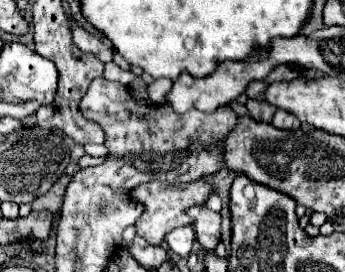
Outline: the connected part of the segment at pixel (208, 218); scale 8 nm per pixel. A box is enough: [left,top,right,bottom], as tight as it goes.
[188,206,222,250]

